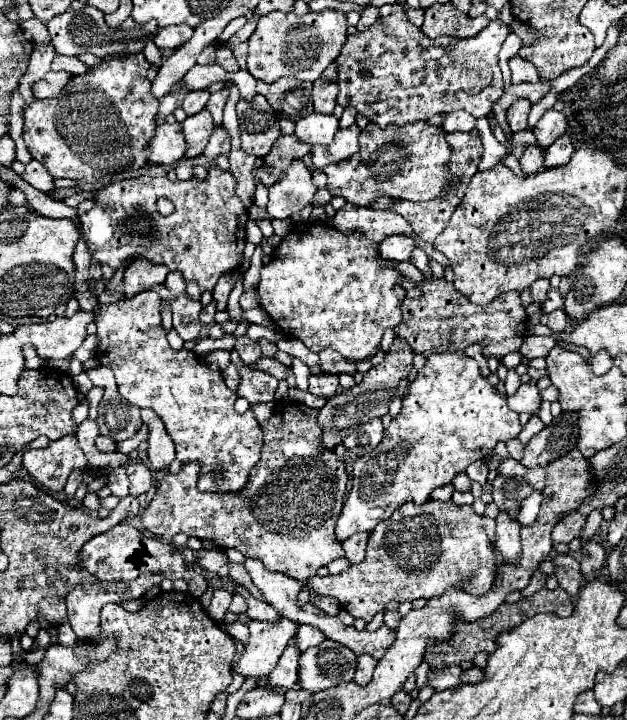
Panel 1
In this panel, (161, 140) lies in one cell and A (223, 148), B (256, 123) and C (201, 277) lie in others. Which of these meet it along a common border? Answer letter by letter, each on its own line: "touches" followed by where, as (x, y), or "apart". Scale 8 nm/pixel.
A: apart
B: apart
C: touches (159, 165)

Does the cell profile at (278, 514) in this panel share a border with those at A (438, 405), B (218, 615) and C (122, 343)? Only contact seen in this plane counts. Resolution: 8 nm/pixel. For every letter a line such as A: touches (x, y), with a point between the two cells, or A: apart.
A: touches (335, 524)
B: apart
C: touches (247, 478)

